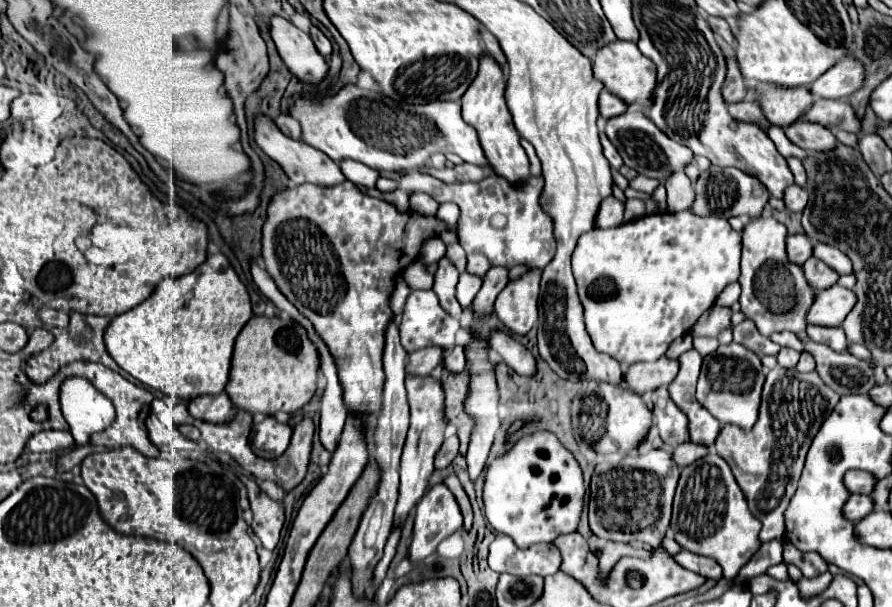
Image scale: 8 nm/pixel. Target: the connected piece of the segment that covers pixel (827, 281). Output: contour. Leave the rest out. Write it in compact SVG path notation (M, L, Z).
M810 257L802 265L802 269L804 269L804 277L806 277L808 285L812 285L812 289L816 289L816 291L828 289L838 281L838 273L834 269L830 269L826 263L822 263L820 259L816 259L816 257Z

